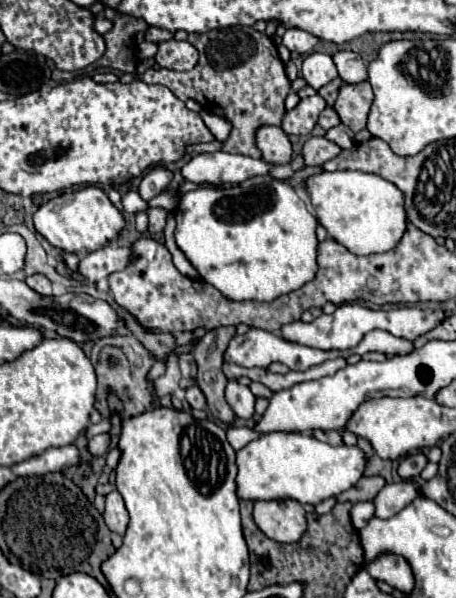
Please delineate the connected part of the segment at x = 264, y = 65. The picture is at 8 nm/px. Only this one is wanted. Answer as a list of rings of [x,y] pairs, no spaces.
[[[233,26],[233,28],[223,28],[223,30],[211,30],[207,34],[189,34],[189,42],[199,50],[199,62],[193,70],[177,72],[167,68],[159,70],[149,68],[145,74],[141,74],[141,80],[145,84],[167,86],[179,100],[187,102],[189,98],[193,98],[203,106],[203,110],[225,118],[231,124],[231,134],[223,142],[223,148],[221,148],[223,152],[262,158],[261,152],[255,144],[255,134],[261,126],[279,126],[281,124],[281,118],[285,114],[283,102],[291,90],[289,80],[285,76],[283,62],[279,58],[279,52],[277,52],[273,40],[267,34],[257,32],[251,26]]]

